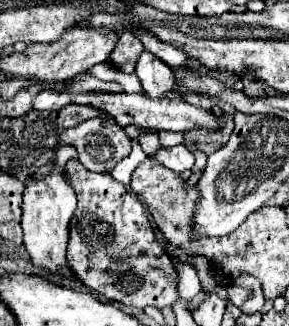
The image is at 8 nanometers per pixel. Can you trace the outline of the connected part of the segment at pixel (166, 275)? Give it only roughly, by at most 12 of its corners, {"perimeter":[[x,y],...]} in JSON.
{"perimeter":[[77,158],[67,266],[105,302],[179,300],[141,200]]}

